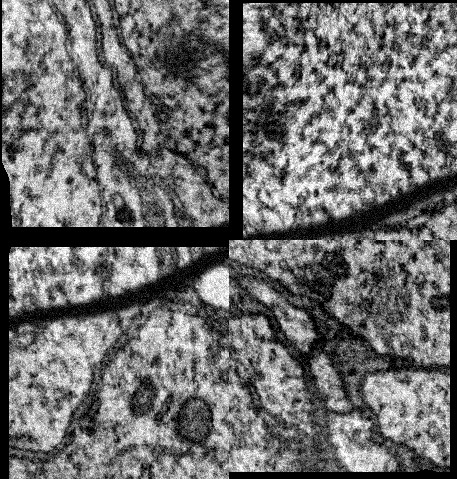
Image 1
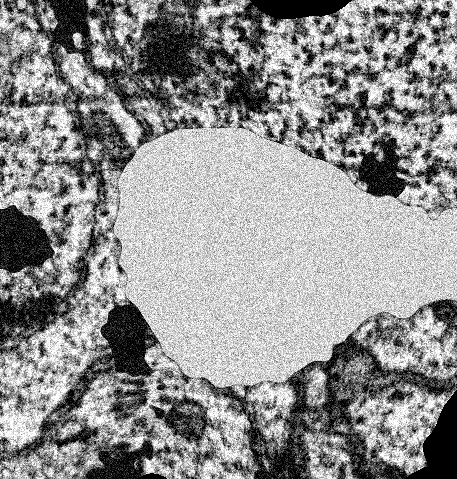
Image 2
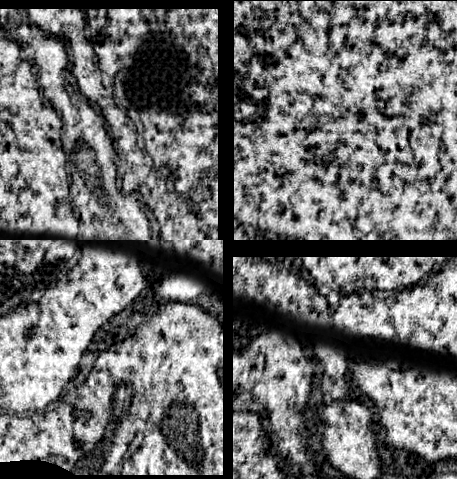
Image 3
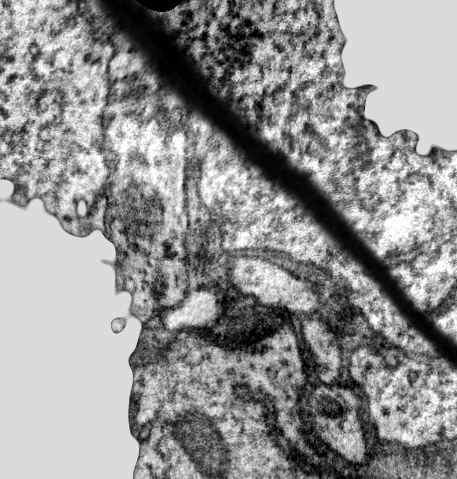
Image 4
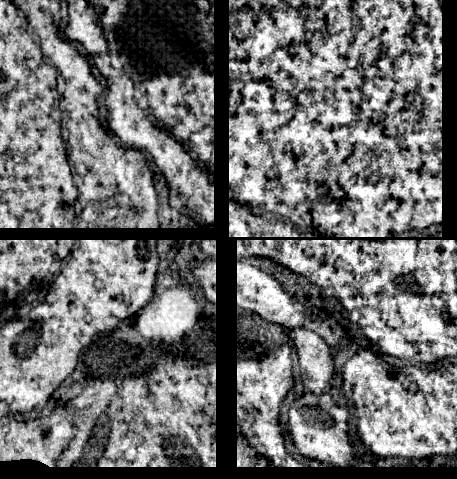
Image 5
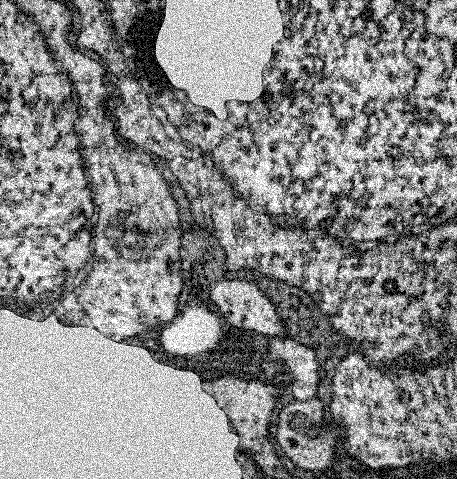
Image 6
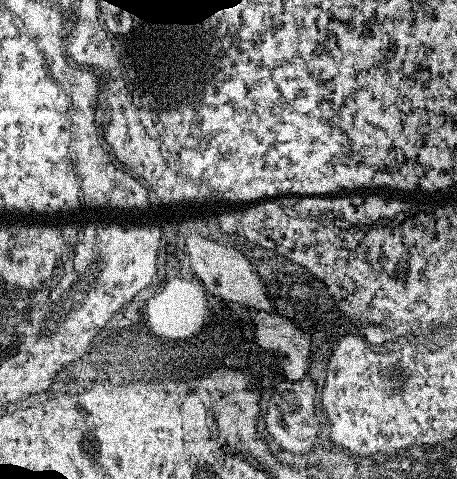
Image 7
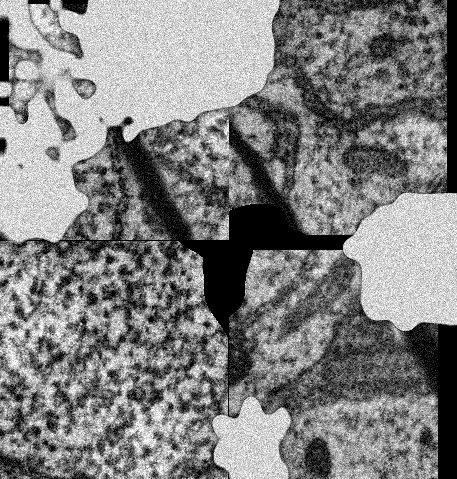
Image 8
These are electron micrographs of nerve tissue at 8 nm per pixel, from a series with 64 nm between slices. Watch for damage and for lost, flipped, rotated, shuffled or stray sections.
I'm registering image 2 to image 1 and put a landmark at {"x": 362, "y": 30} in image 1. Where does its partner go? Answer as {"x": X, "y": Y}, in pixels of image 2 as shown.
{"x": 347, "y": 26}

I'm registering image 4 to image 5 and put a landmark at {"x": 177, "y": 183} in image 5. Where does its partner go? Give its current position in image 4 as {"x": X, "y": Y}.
{"x": 210, "y": 171}

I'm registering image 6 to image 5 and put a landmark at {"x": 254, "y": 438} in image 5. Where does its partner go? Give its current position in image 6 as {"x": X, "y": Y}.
{"x": 248, "y": 443}

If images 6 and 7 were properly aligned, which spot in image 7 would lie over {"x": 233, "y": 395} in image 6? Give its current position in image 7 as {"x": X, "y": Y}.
{"x": 228, "y": 384}

